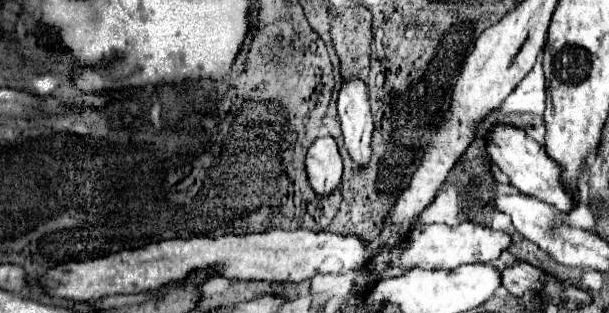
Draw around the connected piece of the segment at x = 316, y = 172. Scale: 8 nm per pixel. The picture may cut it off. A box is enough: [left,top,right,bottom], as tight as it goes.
[305,137,343,195]

